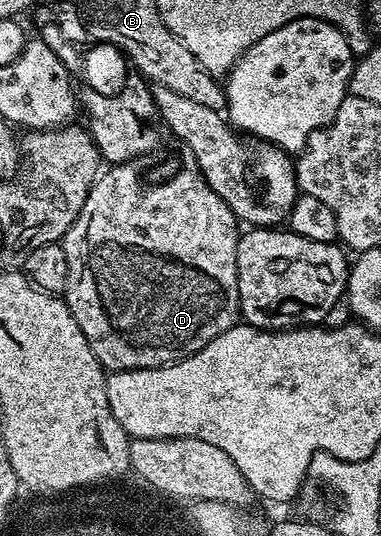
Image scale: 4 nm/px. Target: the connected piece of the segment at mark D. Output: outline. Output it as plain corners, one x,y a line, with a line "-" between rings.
185,154
173,156
165,160
153,172
153,184
157,189
149,192
149,176
145,172
137,172
137,164
114,164
106,167
93,183
93,189
87,194
87,202
83,202
83,210
75,218
75,222
65,231
63,247
67,254
67,286
63,293
66,306
71,310
75,322
79,322
79,330
83,330
83,338
97,355
102,368
109,372
123,370
143,370
144,368
166,368
177,360
187,358
207,342
219,338
227,330
231,330
238,323
241,315
241,299
239,298
239,278
237,277
237,238
239,235
239,221
237,215
207,186
195,158

